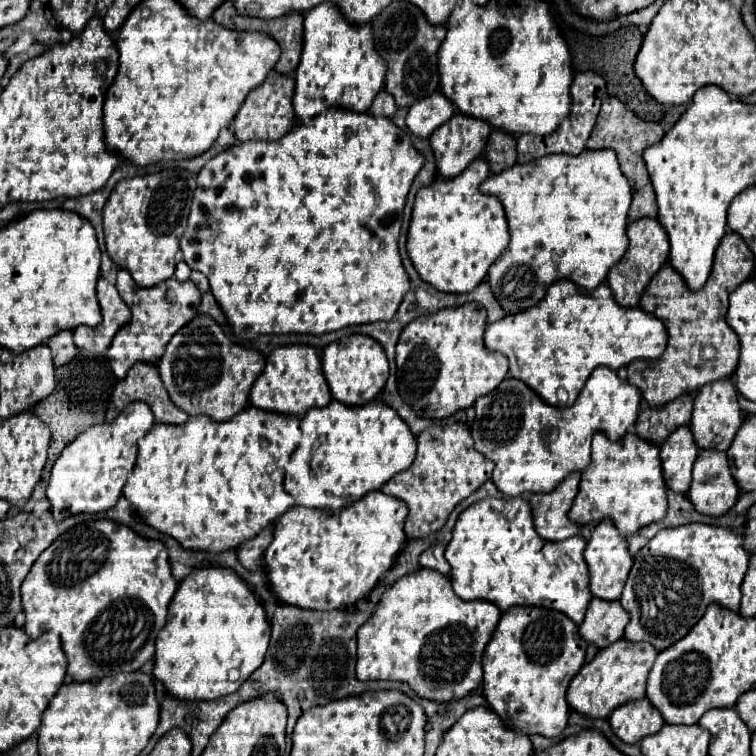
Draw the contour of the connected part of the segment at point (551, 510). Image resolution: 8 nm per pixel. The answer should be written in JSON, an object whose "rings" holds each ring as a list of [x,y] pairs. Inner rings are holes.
{"rings":[[[580,472],[568,476],[560,486],[556,486],[554,492],[532,494],[528,498],[534,516],[534,528],[540,538],[558,542],[580,534],[580,526],[570,522],[568,518],[568,510],[578,494],[578,484],[580,484]]]}

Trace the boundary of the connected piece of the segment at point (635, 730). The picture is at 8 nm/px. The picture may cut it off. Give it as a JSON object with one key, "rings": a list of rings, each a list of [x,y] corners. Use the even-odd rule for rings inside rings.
{"rings":[[[648,698],[616,708],[608,722],[612,732],[626,744],[638,744],[642,738],[656,734],[664,726],[664,718],[660,718],[660,712],[648,702]]]}

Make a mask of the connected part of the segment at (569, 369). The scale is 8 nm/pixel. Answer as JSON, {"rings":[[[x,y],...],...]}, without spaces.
{"rings":[[[568,280],[552,284],[540,306],[520,314],[508,314],[500,322],[488,324],[484,332],[484,346],[490,352],[500,352],[508,358],[512,378],[518,378],[528,388],[536,390],[536,394],[546,404],[560,407],[574,404],[578,392],[582,390],[594,368],[606,366],[610,370],[620,370],[634,360],[658,358],[664,352],[666,340],[668,334],[664,334],[664,324],[658,318],[652,318],[652,314],[644,314],[644,310],[640,308],[624,310],[622,306],[616,306],[616,302],[612,302],[612,292],[606,284],[600,284],[596,290],[580,290]]]}

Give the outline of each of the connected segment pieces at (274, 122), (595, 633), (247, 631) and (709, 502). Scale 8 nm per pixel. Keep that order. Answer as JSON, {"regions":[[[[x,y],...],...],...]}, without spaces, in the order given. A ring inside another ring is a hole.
{"regions":[[[[274,70],[268,72],[266,80],[246,96],[240,112],[232,122],[236,144],[248,140],[280,140],[284,134],[288,134],[296,124],[296,116],[292,114],[292,94],[294,80],[290,76],[276,74]]],[[[592,598],[586,610],[584,622],[578,626],[580,636],[594,644],[596,648],[606,648],[616,640],[624,638],[624,628],[628,624],[628,614],[620,610],[618,602],[604,602]]],[[[212,566],[212,568],[192,570],[192,572],[178,584],[178,590],[176,590],[176,594],[174,594],[174,598],[172,598],[172,606],[170,606],[170,610],[168,610],[168,622],[166,622],[164,630],[160,630],[160,634],[158,634],[158,638],[156,638],[156,654],[154,654],[154,670],[152,670],[152,674],[154,674],[156,680],[160,680],[160,682],[164,684],[166,692],[168,692],[170,696],[178,698],[178,700],[216,700],[216,698],[222,698],[222,696],[226,696],[226,694],[236,692],[236,690],[242,686],[242,682],[244,682],[256,668],[260,668],[260,664],[264,662],[266,650],[268,650],[268,642],[270,642],[270,624],[268,624],[268,620],[266,620],[266,612],[264,612],[264,608],[260,606],[260,602],[256,600],[256,596],[248,590],[248,586],[234,574],[234,570],[230,570],[230,568],[214,568],[214,566]],[[232,668],[238,668],[238,670],[240,670],[240,680],[236,680],[236,682],[228,682],[228,672],[230,672]]],[[[700,450],[686,494],[696,512],[720,518],[736,504],[738,494],[740,490],[730,474],[728,456],[716,450]]]]}

